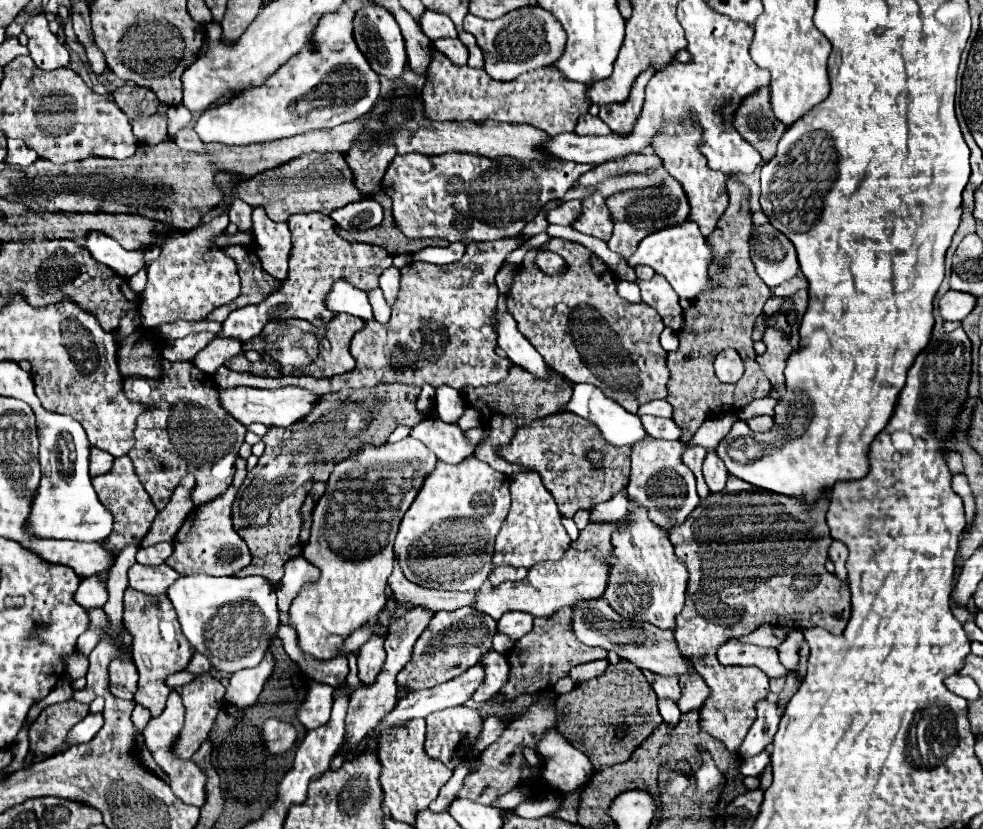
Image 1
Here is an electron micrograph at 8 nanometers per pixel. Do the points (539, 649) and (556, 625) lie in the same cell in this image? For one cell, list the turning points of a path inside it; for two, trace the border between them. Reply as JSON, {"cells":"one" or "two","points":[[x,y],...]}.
{"cells":"one","points":[[551,647]]}

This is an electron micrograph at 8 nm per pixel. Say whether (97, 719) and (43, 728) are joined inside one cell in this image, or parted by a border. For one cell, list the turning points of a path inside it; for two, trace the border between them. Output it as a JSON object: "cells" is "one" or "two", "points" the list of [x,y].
{"cells":"two","points":[[67,748],[65,746],[66,737],[70,729],[90,713]]}

